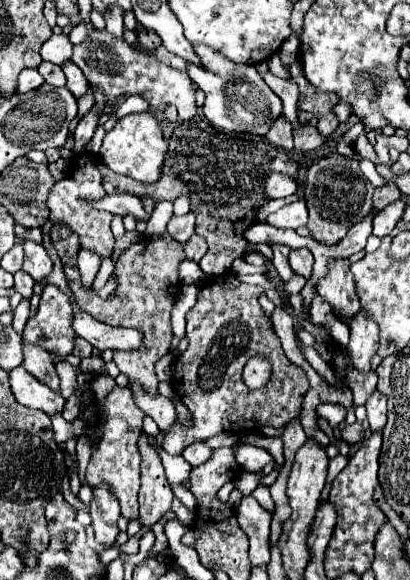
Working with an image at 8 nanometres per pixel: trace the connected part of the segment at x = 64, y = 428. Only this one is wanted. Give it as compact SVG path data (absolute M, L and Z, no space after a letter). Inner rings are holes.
M55 413L51 415L51 421L53 421L53 433L55 433L55 439L59 445L67 443L69 439L79 439L83 433L85 433L85 421L83 419L75 419L75 421L65 421L61 413Z

